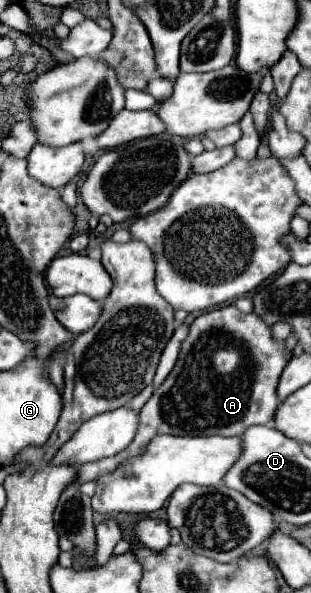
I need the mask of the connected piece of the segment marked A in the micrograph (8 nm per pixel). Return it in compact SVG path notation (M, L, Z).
M223 305L219 309L201 313L189 329L189 337L183 341L179 359L173 367L173 371L167 375L161 387L157 387L151 395L151 399L145 403L145 407L139 413L139 433L135 435L133 443L121 451L115 457L85 463L79 467L79 481L91 481L101 473L113 471L125 457L131 457L133 453L141 453L145 445L153 439L157 433L167 435L239 435L245 431L245 427L251 425L267 425L273 419L273 413L279 405L277 397L277 383L279 377L289 363L293 355L287 351L285 341L273 339L273 329L255 313L241 313L235 305Z

